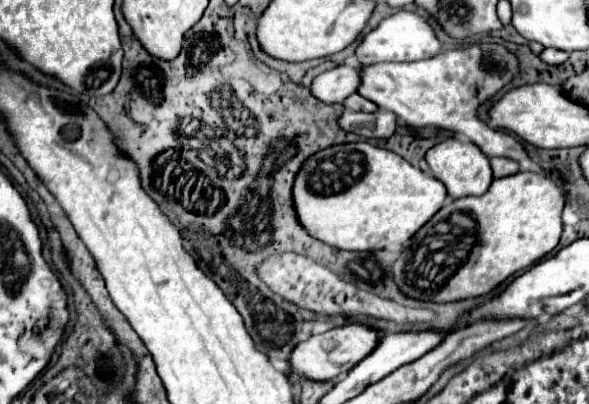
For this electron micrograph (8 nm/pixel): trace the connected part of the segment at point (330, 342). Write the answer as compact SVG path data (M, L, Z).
M349 324L349 326L333 328L323 334L311 336L307 342L301 342L295 346L295 350L289 356L291 372L311 382L327 382L341 374L347 374L357 362L361 362L375 348L375 344L377 344L377 332L363 324Z

